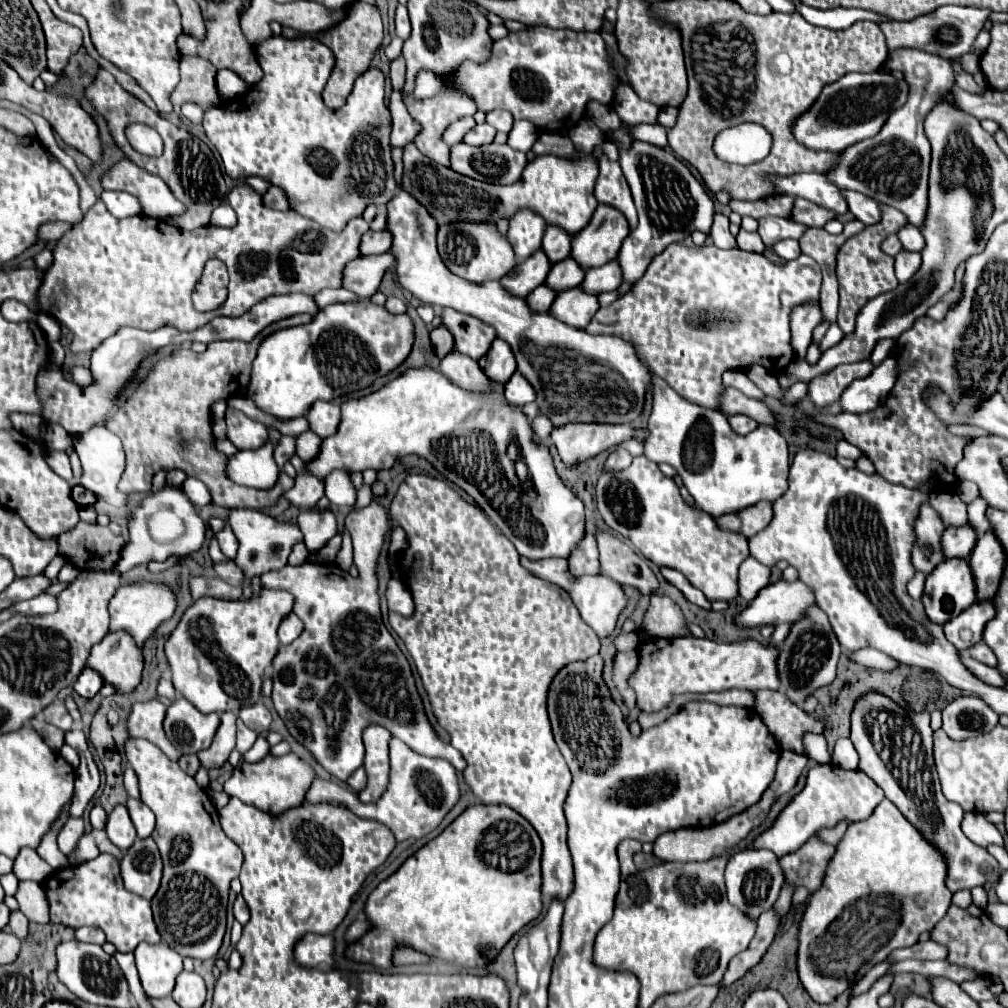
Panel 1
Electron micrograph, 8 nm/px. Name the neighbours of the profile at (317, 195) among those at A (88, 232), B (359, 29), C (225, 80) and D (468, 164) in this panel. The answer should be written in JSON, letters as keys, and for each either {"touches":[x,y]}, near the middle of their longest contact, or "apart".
{"A":{"touches":[321,224]},"B":{"touches":[331,74]},"C":{"touches":[235,97]},"D":"apart"}

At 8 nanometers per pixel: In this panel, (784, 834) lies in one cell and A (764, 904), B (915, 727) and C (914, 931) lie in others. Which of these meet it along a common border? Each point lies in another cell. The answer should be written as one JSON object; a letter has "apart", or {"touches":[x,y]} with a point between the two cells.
{"A":{"touches":[765,849]},"B":{"touches":[873,781]},"C":{"touches":[859,819]}}

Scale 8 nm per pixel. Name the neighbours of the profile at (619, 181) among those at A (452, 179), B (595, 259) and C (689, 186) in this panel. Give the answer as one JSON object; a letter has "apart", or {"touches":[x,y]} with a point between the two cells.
{"A":{"touches":[594,184]},"B":{"touches":[618,212]},"C":{"touches":[630,192]}}

